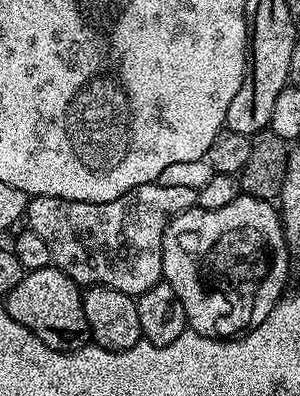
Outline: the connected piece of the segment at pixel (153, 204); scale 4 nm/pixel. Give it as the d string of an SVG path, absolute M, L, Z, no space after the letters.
M153 183L151 185L139 185L130 191L126 191L118 199L110 199L109 201L75 201L74 199L62 199L61 197L32 197L29 200L26 210L26 225L34 231L34 235L40 236L46 242L46 247L50 247L50 255L52 256L52 265L58 268L68 276L69 279L75 281L81 287L89 285L105 285L111 289L122 291L126 295L139 298L140 294L150 291L150 287L154 287L164 275L162 267L162 239L164 232L169 223L172 222L180 213L186 212L187 209L196 205L196 189L188 185L164 185L165 183Z

